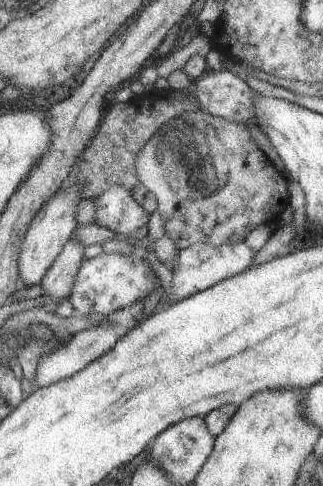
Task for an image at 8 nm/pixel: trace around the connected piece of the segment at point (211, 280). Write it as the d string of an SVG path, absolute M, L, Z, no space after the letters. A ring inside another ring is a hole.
M244 242L211 246L195 243L179 250L176 270L172 273L171 302L179 301L193 293L205 290L226 278L249 268L254 252Z

